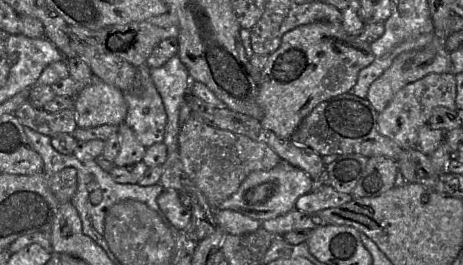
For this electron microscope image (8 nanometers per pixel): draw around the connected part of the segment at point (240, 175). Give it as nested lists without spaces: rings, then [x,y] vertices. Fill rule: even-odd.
[[[193,113],[180,128],[178,150],[184,171],[216,210],[219,203],[238,190],[251,172],[270,170],[282,161],[265,143],[254,141],[245,135],[211,127]]]

